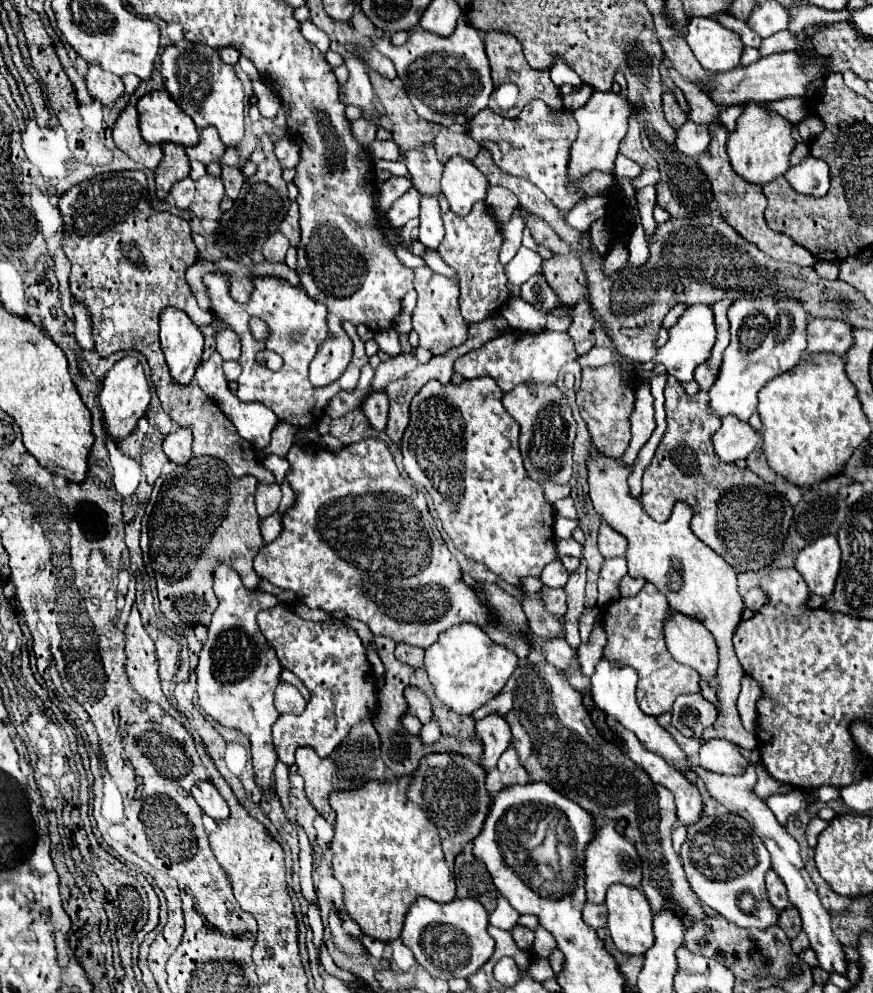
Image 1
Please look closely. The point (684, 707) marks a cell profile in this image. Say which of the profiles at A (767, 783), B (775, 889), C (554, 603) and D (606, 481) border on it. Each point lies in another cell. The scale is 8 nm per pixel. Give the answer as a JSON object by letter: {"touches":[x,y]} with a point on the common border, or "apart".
{"A":"apart","B":"apart","C":"apart","D":{"touches":[715,720]}}

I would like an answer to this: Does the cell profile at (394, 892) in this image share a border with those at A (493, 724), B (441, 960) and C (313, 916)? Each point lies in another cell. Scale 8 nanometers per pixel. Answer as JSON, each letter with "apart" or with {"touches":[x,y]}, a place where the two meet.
{"A":{"touches":[481,767]},"B":{"touches":[414,901]},"C":"apart"}

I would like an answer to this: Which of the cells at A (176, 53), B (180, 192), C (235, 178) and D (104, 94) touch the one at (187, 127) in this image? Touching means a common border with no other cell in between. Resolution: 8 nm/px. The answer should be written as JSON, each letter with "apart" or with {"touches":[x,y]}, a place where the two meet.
{"A":{"touches":[181,109]},"B":"apart","C":"apart","D":"apart"}

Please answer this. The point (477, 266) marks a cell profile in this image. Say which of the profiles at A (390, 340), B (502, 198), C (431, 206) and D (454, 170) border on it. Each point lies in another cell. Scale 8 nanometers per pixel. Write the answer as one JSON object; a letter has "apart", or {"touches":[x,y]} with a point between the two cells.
{"A":"apart","B":{"touches":[491,214]},"C":{"touches":[444,232]},"D":{"touches":[468,213]}}

